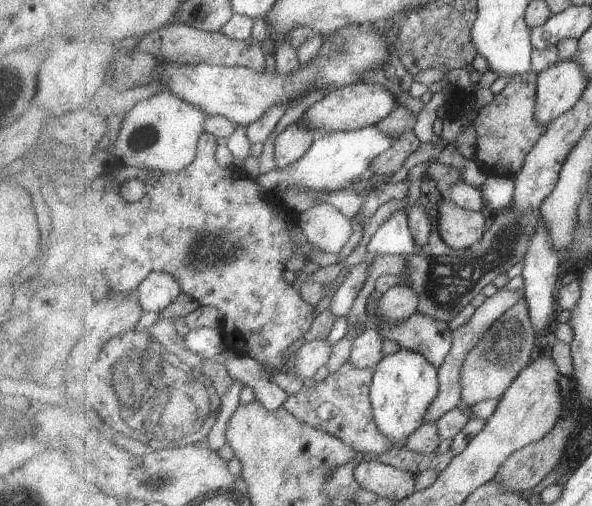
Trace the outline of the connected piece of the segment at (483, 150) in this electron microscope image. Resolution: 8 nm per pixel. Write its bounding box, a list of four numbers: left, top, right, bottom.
[475,72,547,178]

